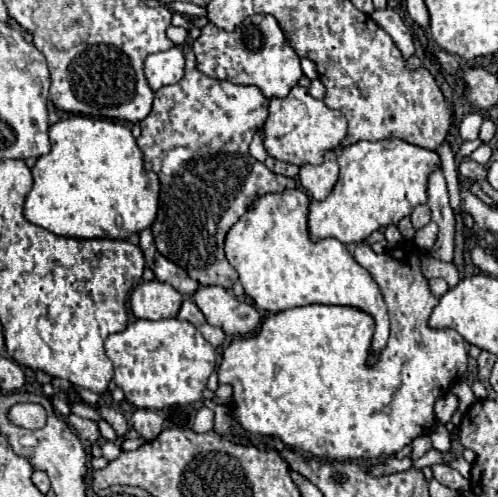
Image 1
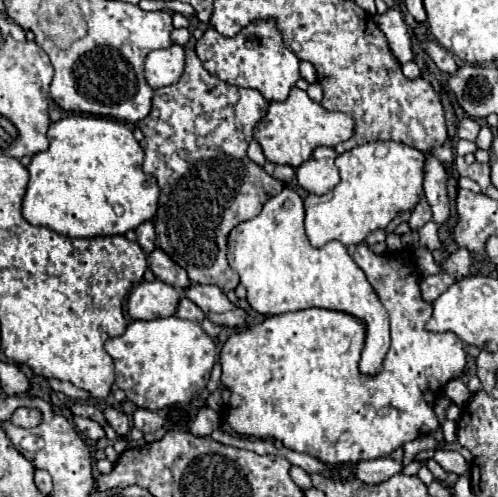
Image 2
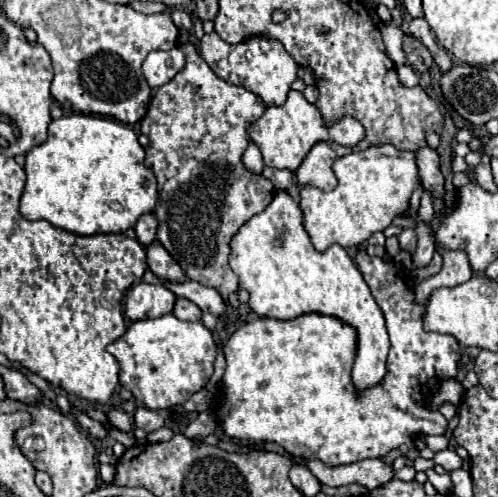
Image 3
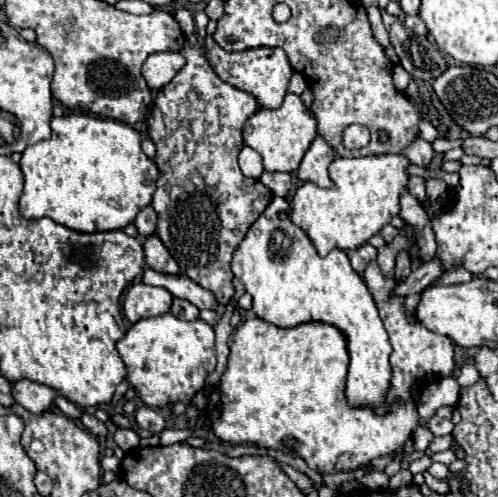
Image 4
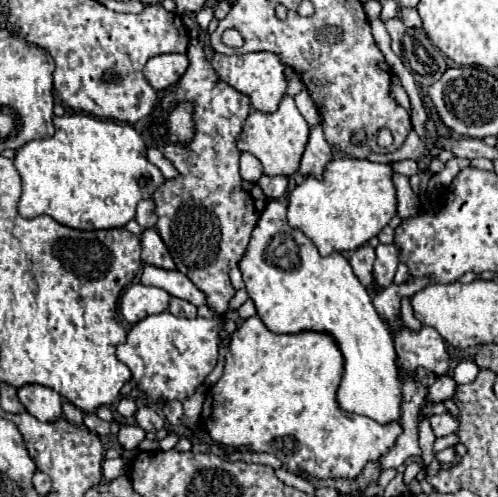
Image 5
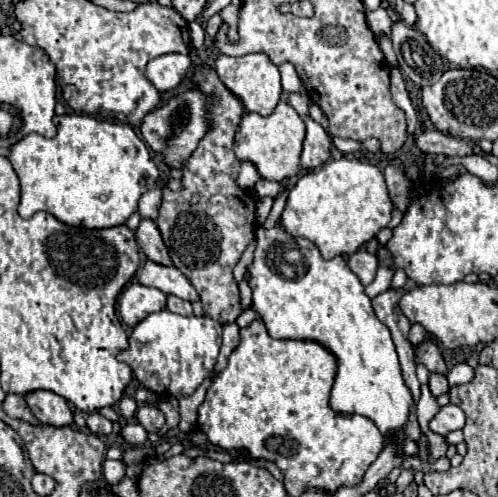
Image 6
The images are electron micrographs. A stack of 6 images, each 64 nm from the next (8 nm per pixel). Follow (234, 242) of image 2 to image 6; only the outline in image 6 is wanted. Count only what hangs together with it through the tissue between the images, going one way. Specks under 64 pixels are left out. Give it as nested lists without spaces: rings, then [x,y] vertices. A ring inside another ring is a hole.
[[[280,220],[276,222],[274,228],[264,228],[264,224],[260,224],[256,230],[256,238],[258,244],[254,250],[254,260],[248,266],[250,272],[248,284],[252,288],[252,306],[264,320],[268,334],[272,338],[316,340],[324,344],[328,350],[332,350],[338,360],[338,372],[332,388],[330,406],[340,414],[360,414],[370,418],[380,428],[382,434],[388,436],[390,432],[394,432],[394,436],[390,438],[392,442],[408,420],[412,394],[404,384],[390,330],[376,318],[370,298],[366,296],[358,276],[348,268],[342,256],[324,260],[318,248],[310,240],[290,236],[280,224]]]

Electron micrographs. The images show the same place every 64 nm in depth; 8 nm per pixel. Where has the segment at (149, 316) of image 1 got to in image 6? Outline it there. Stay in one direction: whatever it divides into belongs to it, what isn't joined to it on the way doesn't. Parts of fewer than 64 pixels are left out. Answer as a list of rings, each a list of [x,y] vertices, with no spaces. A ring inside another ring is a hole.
[[[132,282],[122,294],[118,302],[118,310],[122,320],[128,326],[136,326],[152,312],[160,312],[166,308],[166,294],[158,288],[148,288],[138,282]]]

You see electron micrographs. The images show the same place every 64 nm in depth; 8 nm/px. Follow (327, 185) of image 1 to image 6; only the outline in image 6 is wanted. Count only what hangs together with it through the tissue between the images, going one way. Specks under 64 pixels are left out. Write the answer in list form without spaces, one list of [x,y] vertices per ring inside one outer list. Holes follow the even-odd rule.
[[[306,116],[304,122],[306,122],[306,140],[304,140],[300,166],[306,170],[312,170],[322,166],[330,158],[332,140],[328,138],[326,130],[318,122],[314,122],[310,116]]]

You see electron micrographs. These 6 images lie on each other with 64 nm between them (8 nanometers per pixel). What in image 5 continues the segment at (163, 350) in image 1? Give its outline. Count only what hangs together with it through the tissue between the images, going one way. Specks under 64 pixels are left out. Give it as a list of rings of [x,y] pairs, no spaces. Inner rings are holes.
[[[168,310],[162,314],[154,314],[148,316],[140,322],[136,322],[128,336],[126,342],[118,346],[118,360],[122,360],[130,372],[132,372],[132,380],[136,382],[136,386],[146,394],[150,404],[164,404],[168,400],[186,400],[190,398],[196,388],[204,382],[204,378],[212,372],[212,368],[216,366],[216,358],[218,358],[218,320],[206,320],[206,318],[178,318],[174,314],[170,314]]]

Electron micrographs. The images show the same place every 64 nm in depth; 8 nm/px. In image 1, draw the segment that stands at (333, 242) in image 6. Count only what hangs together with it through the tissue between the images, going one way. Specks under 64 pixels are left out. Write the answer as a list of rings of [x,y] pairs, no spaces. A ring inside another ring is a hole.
[[[386,138],[378,142],[360,142],[352,144],[348,148],[342,148],[338,152],[338,166],[340,166],[340,178],[330,192],[330,196],[322,202],[312,200],[310,202],[310,236],[314,240],[322,238],[338,238],[344,244],[358,244],[364,238],[368,238],[374,230],[388,224],[398,224],[404,216],[410,216],[412,210],[418,204],[426,204],[426,188],[428,188],[428,176],[440,168],[440,156],[434,150],[420,148],[414,144],[408,144],[400,138]]]

